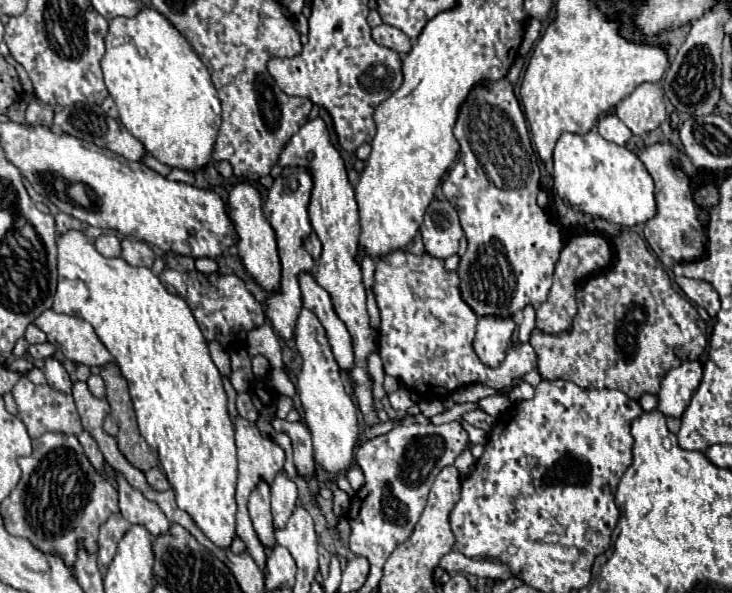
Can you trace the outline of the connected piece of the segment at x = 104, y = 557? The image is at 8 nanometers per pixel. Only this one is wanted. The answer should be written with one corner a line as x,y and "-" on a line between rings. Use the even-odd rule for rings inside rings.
113,514
99,532
99,556
97,562
99,566
109,566
115,552
117,552
117,544
121,540
121,536
131,528
131,524
121,516
121,514

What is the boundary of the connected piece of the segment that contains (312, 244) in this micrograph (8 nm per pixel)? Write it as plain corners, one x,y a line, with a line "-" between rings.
311,232
309,238
305,240
305,250
311,254
311,258
313,258
315,262
319,260
319,256
321,256
321,242
319,242
319,238
317,238
315,232

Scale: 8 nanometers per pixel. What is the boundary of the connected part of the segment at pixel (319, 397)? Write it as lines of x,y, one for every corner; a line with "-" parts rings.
303,308
295,328
295,344
303,358
301,372
297,376
297,394
303,404
305,422
313,436
313,456
319,466
327,472
345,472
353,458
353,448
359,438
359,422
357,408
351,396
345,392
339,364
333,358
331,346
327,342
325,330
317,316

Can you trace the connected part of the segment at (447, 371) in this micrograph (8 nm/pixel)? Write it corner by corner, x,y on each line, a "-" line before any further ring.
397,250
387,254
385,258
377,260
375,268
375,284
373,292
377,298
377,306
381,312
381,326
377,332
377,348
379,356
383,360
385,374
395,376
401,380
401,384
419,394
425,400
445,400
449,394
461,386
469,384
485,384
489,388
501,390
511,384
513,378
525,376
537,366
537,354
527,342
513,342
507,350
505,360
497,368
489,368
483,364
475,350
473,350
473,336
475,336
475,326
477,326
477,314
461,300
461,290
459,290
459,276
457,272
447,272
445,262
437,260
435,256
423,254
415,256
407,250

